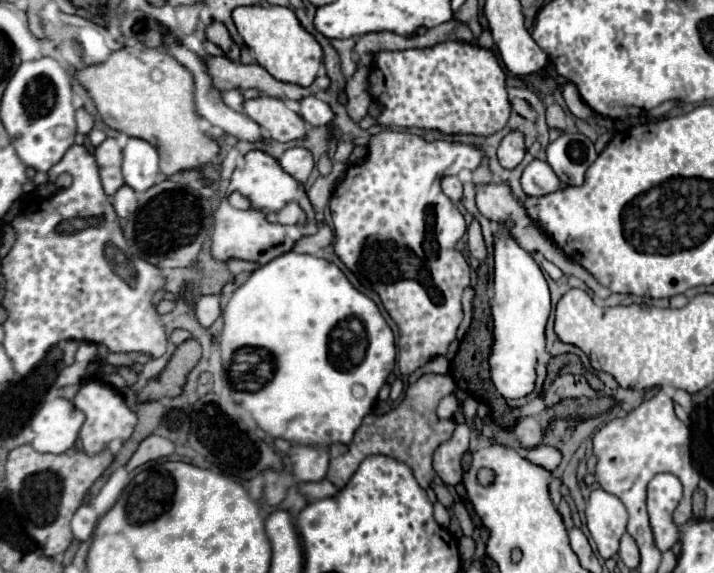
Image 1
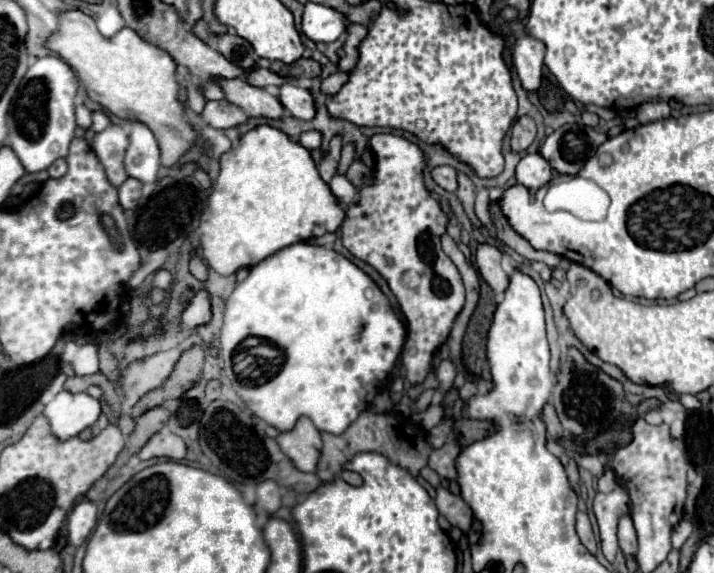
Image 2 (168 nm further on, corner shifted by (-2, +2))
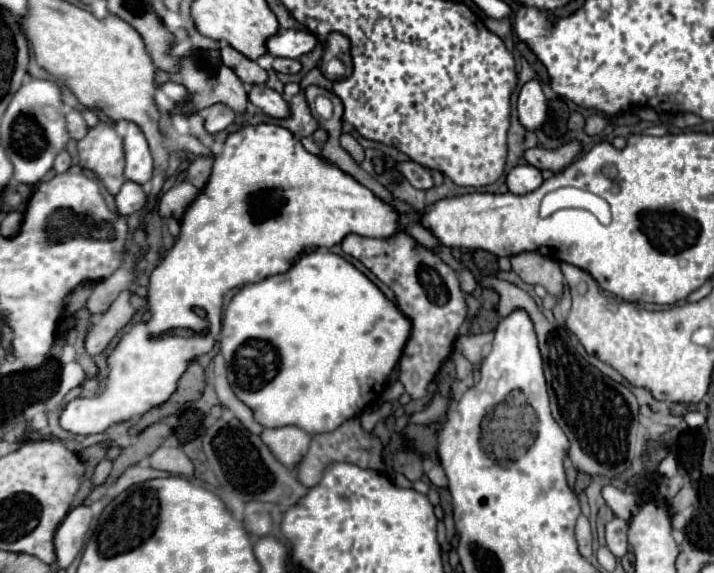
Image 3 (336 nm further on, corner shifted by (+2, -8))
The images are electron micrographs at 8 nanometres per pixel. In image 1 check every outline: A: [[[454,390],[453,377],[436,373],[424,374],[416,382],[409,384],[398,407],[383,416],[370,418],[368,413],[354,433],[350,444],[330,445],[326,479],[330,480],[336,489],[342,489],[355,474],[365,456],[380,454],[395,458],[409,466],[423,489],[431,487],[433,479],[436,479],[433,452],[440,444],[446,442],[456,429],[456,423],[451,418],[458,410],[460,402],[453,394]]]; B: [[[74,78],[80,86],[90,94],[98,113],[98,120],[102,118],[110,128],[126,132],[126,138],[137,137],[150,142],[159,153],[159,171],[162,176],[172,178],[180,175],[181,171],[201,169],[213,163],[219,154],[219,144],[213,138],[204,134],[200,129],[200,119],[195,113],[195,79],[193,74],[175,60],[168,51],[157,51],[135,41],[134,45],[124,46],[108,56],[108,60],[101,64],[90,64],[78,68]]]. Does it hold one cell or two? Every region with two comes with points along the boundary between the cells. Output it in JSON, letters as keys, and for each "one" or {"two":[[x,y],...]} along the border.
{"A":{"two":[[452,393],[445,395],[435,407],[435,413],[441,419],[450,419]]},"B":"one"}

